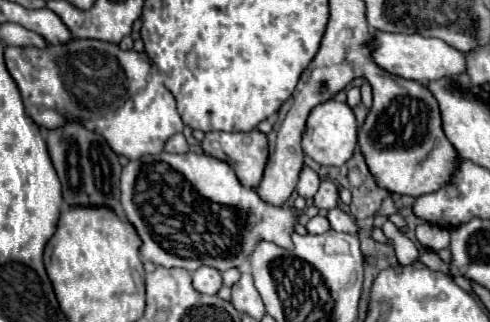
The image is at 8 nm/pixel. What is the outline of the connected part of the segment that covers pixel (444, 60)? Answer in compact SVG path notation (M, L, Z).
M371 31L371 57L373 61L391 75L413 79L413 81L433 81L447 75L459 75L465 71L465 57L457 49L451 49L445 41L427 39L421 35L407 35L407 33L383 33Z

